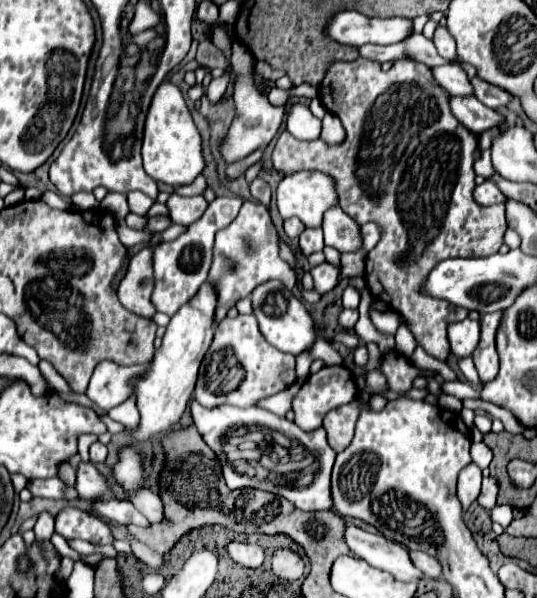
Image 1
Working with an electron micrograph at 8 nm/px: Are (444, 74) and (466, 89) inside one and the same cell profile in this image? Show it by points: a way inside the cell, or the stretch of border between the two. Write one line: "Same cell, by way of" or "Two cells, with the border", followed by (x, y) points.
Same cell, by way of (453, 85)

